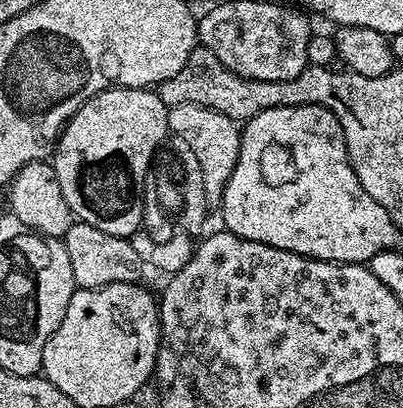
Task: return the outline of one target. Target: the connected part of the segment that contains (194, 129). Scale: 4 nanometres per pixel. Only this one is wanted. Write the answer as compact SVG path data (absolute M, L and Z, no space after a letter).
M186 103L168 110L167 125L172 136L184 139L189 149L193 149L197 162L201 164L201 181L205 184L205 201L208 208L218 208L223 201L225 185L237 165L240 124L234 119L225 117L225 113L217 113L211 107Z

